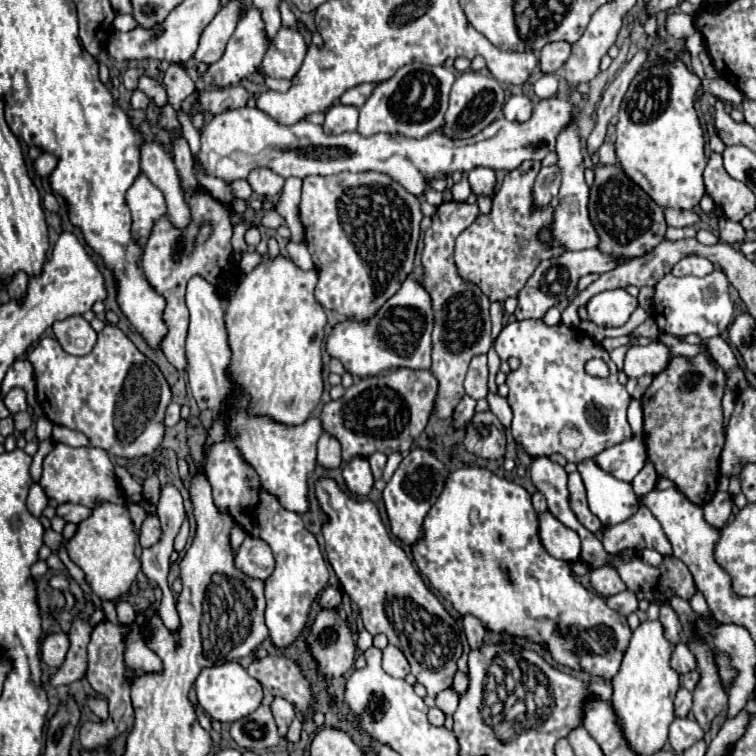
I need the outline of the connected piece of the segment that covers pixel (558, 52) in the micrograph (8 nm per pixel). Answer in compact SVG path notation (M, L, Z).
M566 41L548 43L540 53L540 69L542 69L542 73L560 71L562 65L566 63L566 59L570 57L570 49L572 49L572 45L566 43Z

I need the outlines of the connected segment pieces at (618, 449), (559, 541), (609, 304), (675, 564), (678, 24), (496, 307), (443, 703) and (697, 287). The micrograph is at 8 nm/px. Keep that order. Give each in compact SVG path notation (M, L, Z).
M632 437L628 441L622 441L618 445L612 445L604 449L600 455L596 455L596 465L614 475L620 481L632 481L636 473L644 467L644 457L646 457L646 445L644 437Z
M548 511L540 515L540 539L552 557L568 563L580 559L578 535L572 529L564 527L560 521L556 521L556 517L552 517L552 513Z
M624 289L602 291L586 303L590 321L594 321L600 327L624 325L636 307L638 307L636 297L632 297Z
M638 555L632 557L630 561L622 561L622 559L616 559L614 561L614 567L616 571L620 573L622 581L626 583L626 589L632 591L638 599L646 599L648 603L654 603L660 607L660 623L664 627L664 635L666 639L676 645L680 641L680 635L684 631L682 624L680 623L678 616L673 608L670 607L670 597L678 595L682 599L690 599L694 593L696 593L696 583L694 583L694 577L692 573L688 571L686 563L682 563L680 559L676 557L664 557L664 561L658 565L658 567L650 567L646 565Z
M668 13L664 25L666 25L666 33L672 35L674 39L686 39L696 31L694 17L684 13Z
M492 303L490 315L492 315L492 333L496 337L496 333L502 329L502 305L500 303Z
M446 689L444 693L440 693L436 697L436 705L444 711L444 713L454 713L456 705L458 705L458 695L452 689Z
M714 269L706 277L674 277L664 275L654 287L654 319L664 333L684 337L696 333L700 339L718 337L734 317L734 303L728 295L728 279L720 269Z

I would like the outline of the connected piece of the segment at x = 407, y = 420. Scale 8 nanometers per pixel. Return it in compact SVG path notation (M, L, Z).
M396 369L386 375L376 377L364 377L352 387L346 389L346 393L338 401L330 401L322 409L322 427L326 433L336 437L342 445L342 459L348 463L354 457L370 457L376 451L382 451L386 455L400 451L406 453L412 447L412 441L424 431L428 417L432 415L432 405L436 399L436 379L430 371L412 371L412 369Z

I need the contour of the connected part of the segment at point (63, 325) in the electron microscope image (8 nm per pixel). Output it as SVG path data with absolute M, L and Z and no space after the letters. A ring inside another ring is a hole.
M72 315L68 319L56 321L54 333L62 349L70 355L88 355L96 345L96 331L82 315Z

